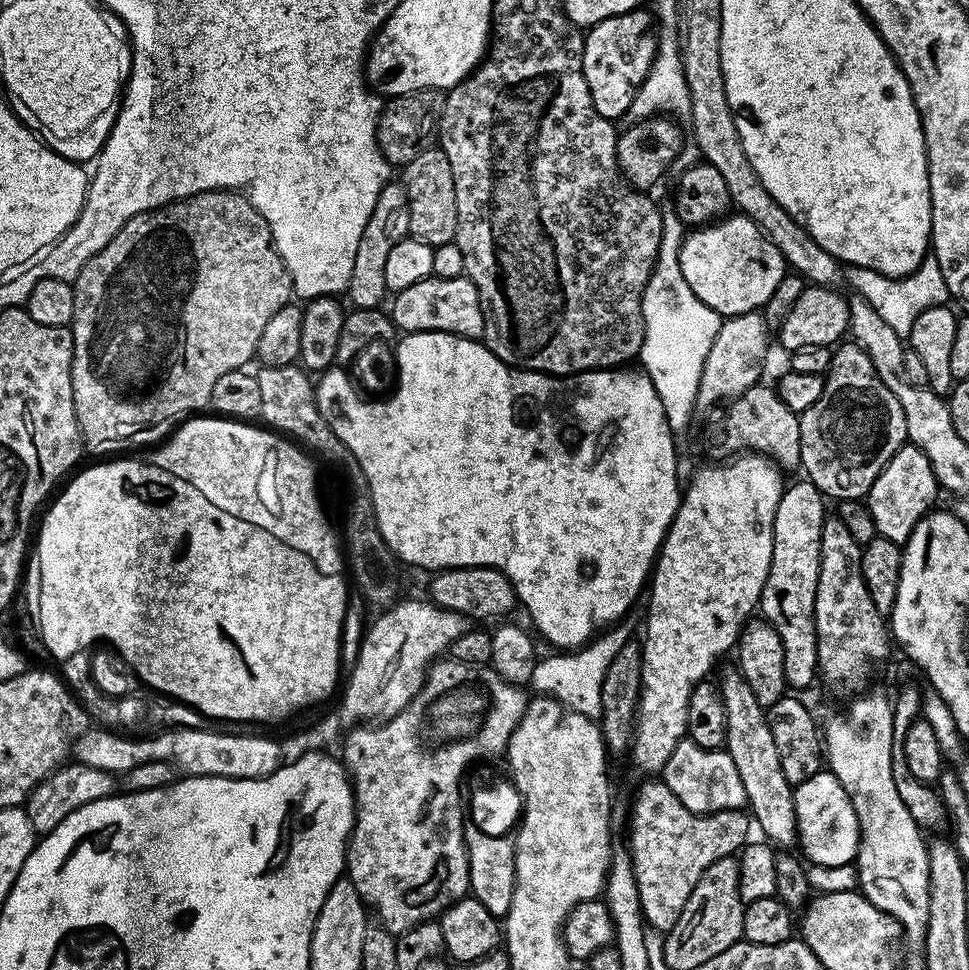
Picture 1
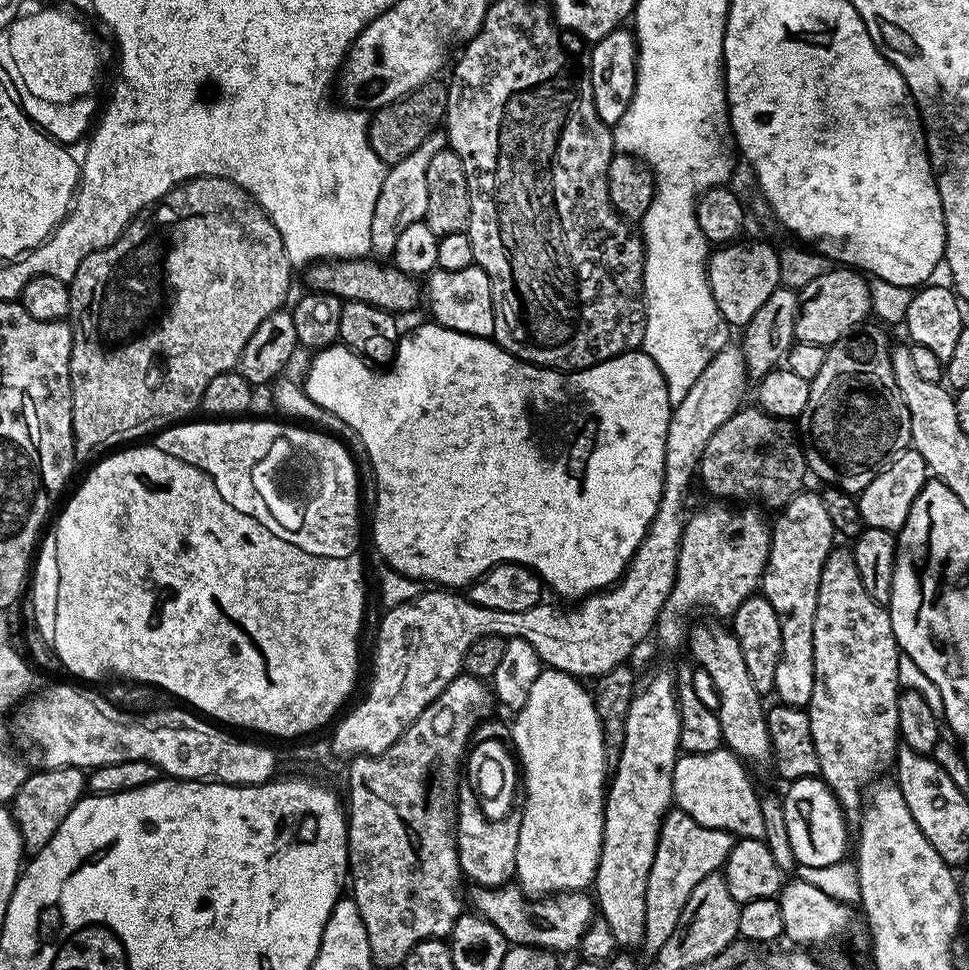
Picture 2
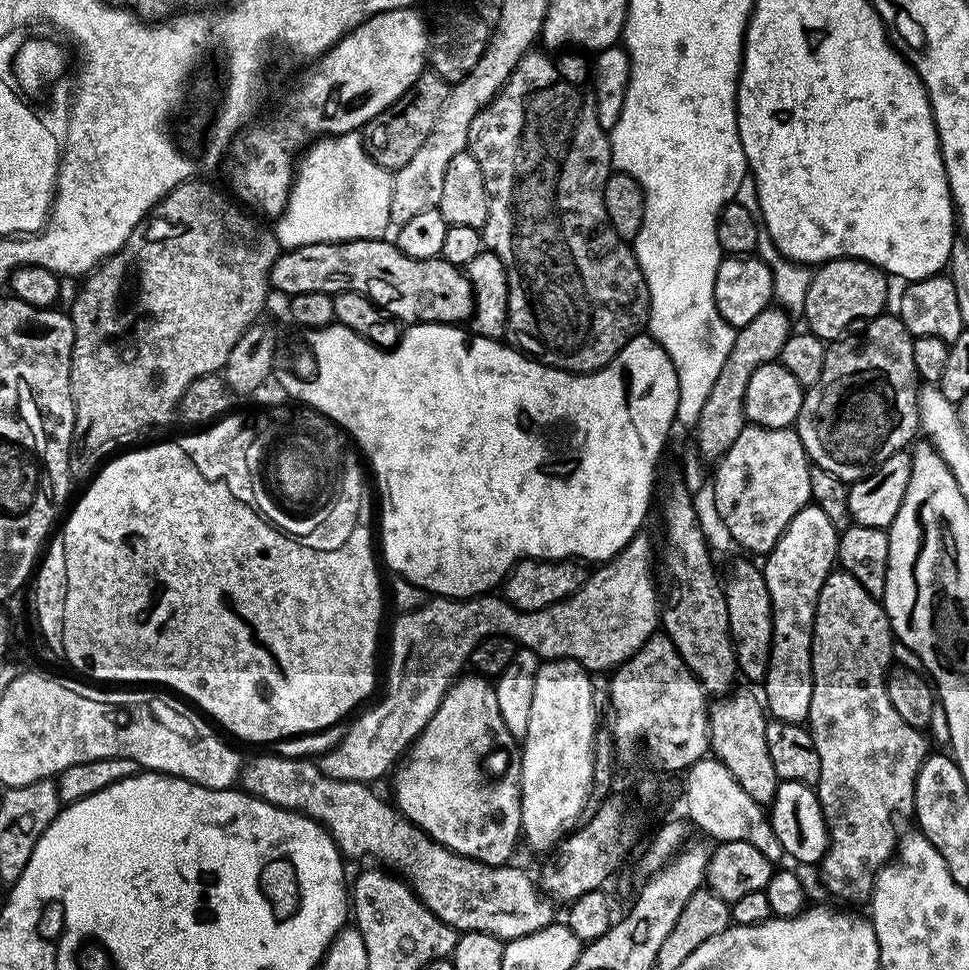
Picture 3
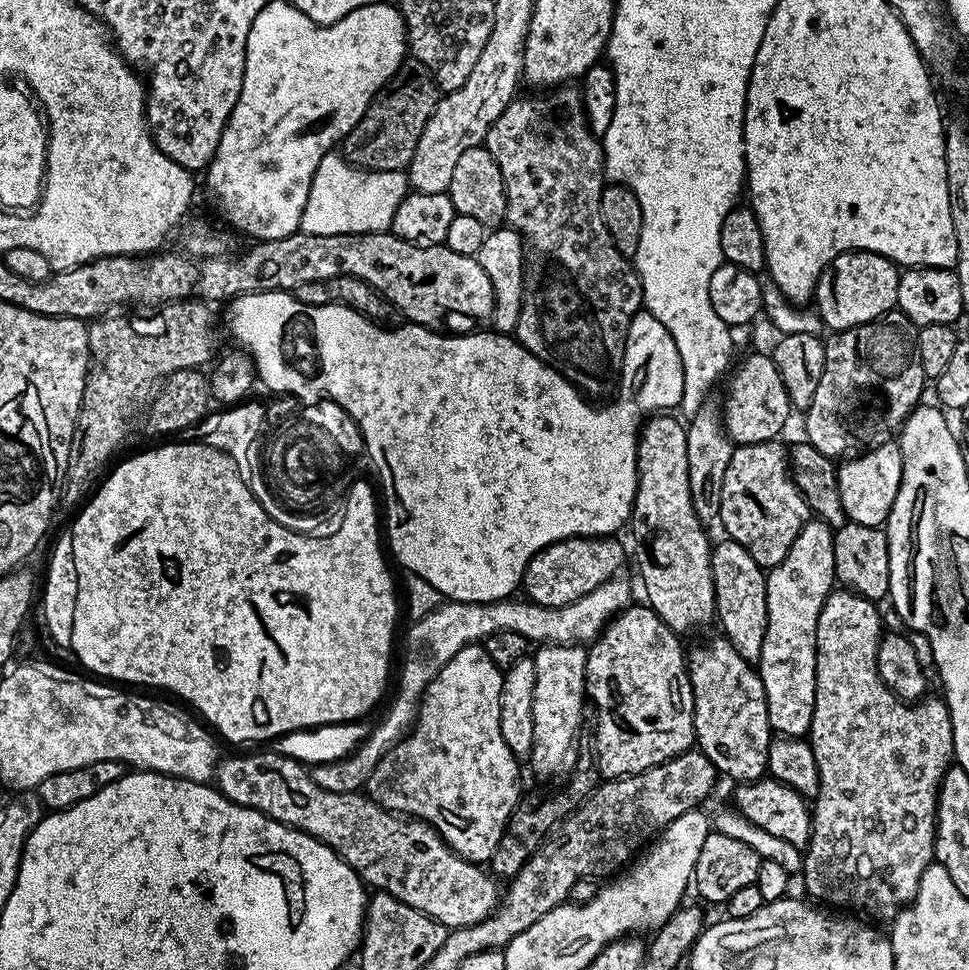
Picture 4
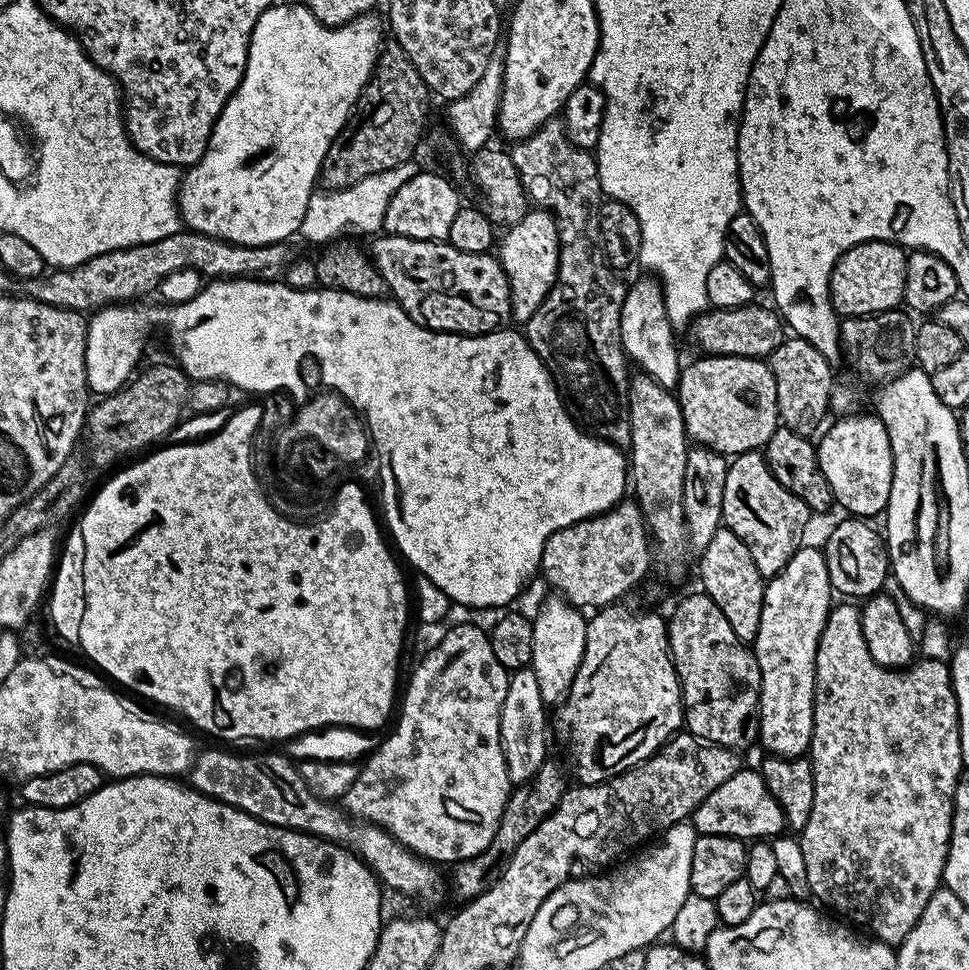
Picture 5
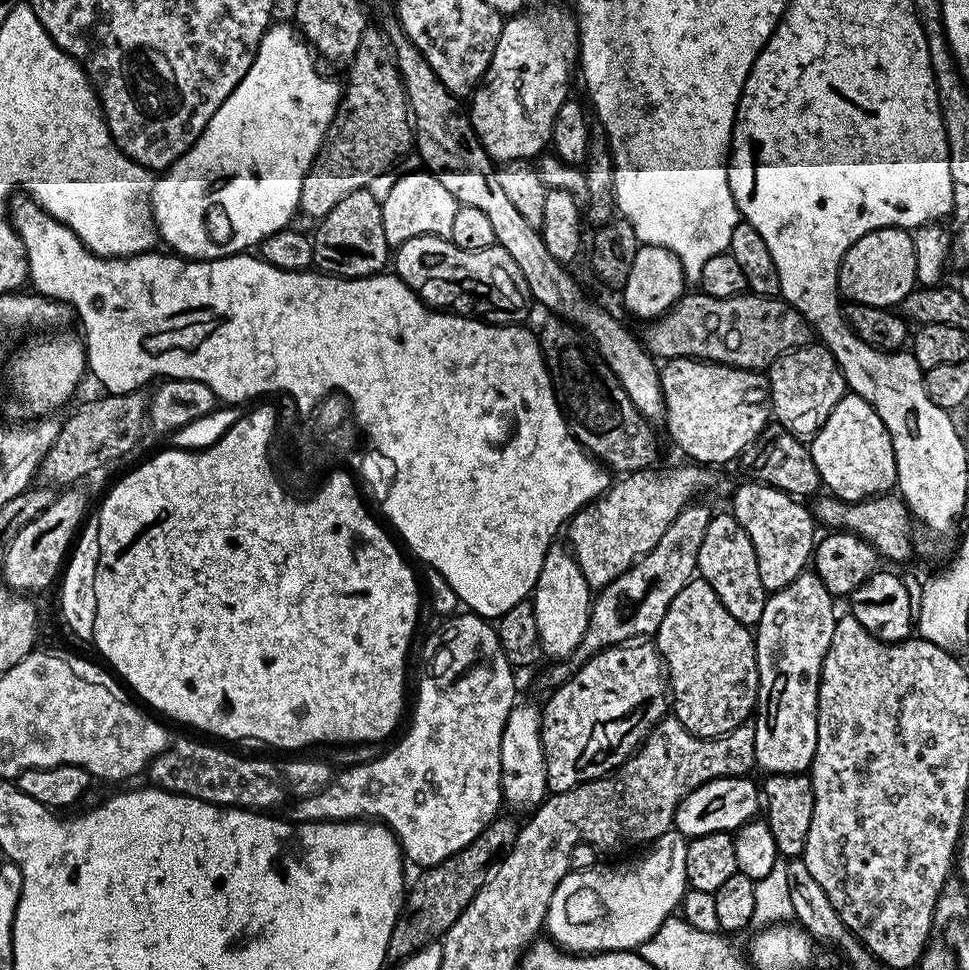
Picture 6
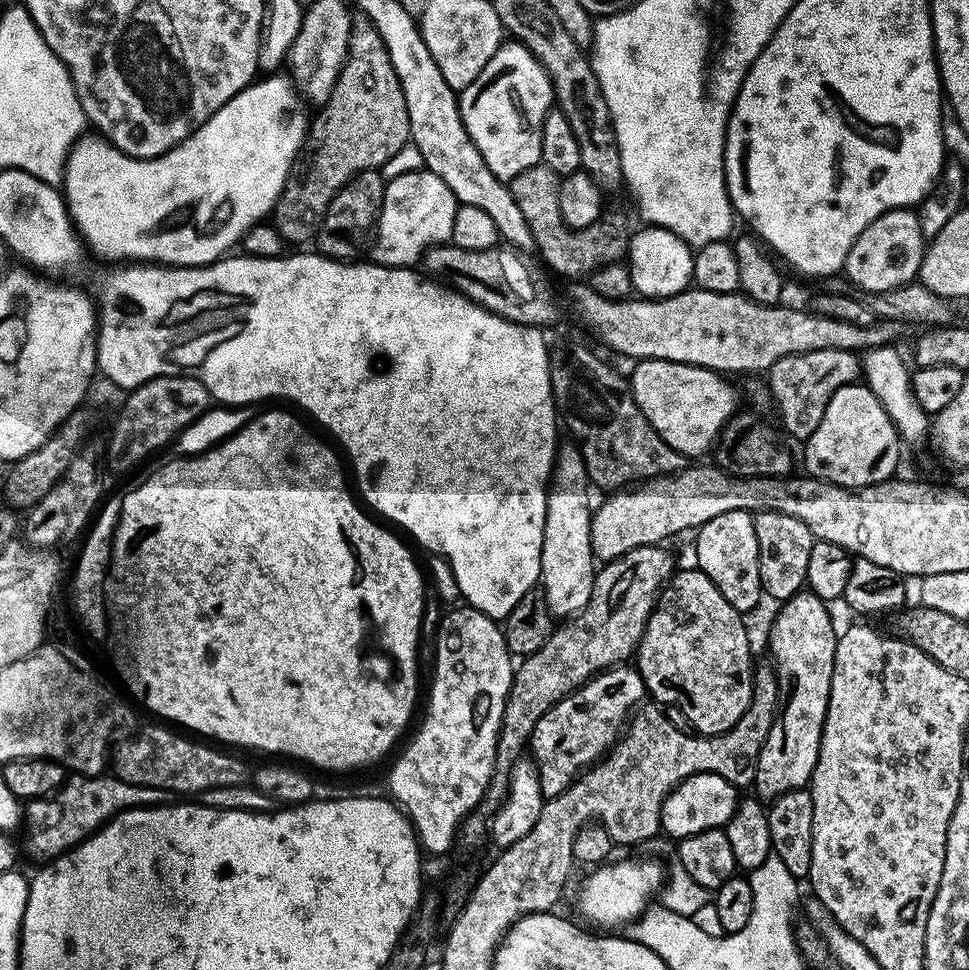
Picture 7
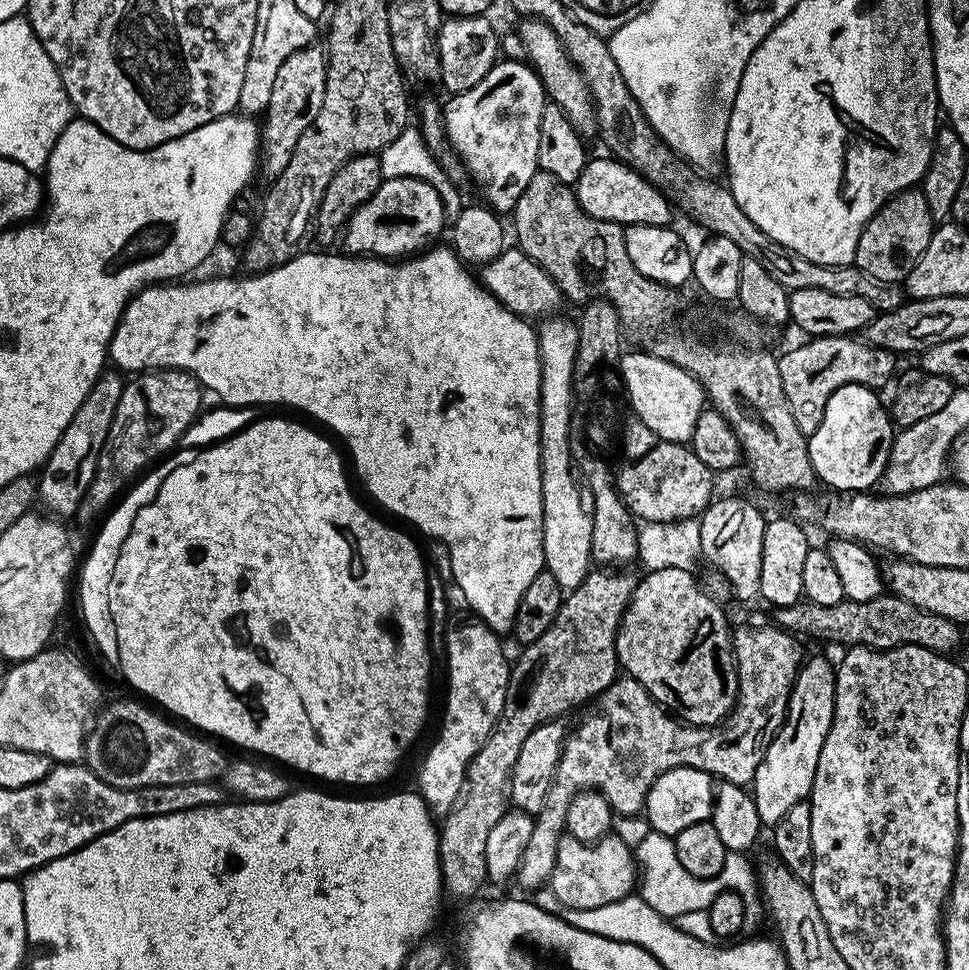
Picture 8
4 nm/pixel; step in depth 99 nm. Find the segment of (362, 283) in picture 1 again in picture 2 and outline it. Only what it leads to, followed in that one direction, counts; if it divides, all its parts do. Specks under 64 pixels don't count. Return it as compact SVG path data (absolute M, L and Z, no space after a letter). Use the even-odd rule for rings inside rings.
M434 131L426 138L426 142L422 142L422 146L418 146L418 150L414 150L414 154L402 158L385 171L382 190L378 194L378 202L374 204L374 219L370 222L370 252L373 257L391 257L398 234L402 234L406 226L423 221L426 201L430 198L430 190L426 186L426 170L430 166L430 158L434 158L434 154L441 152L445 146L445 133Z

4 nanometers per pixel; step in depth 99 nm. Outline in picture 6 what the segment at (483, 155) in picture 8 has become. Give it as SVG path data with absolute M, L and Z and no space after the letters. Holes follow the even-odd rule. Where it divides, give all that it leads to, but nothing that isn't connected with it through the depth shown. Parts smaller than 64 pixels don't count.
M556 8L550 9L548 16L552 19L549 24L543 24L540 20L527 20L527 15L524 14L503 21L501 37L489 68L480 77L480 83L470 96L472 129L476 131L476 137L493 162L528 162L539 157L549 147L558 106L569 99L568 83L572 80L573 65L578 60L578 24L571 15L568 17Z

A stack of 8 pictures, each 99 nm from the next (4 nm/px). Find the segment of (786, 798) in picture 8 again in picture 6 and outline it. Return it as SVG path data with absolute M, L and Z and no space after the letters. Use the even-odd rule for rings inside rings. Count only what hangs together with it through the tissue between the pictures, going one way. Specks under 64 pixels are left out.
M806 570L803 572L798 578L794 578L794 582L790 582L790 586L786 586L782 590L778 590L777 592L771 593L765 599L764 609L762 610L762 618L760 619L759 624L755 625L754 628L754 639L756 642L756 669L758 670L758 674L760 675L760 688L756 692L756 703L758 705L758 711L754 716L754 723L756 725L756 768L762 770L765 768L765 773L775 774L777 772L781 772L782 774L786 774L787 776L793 774L804 774L809 771L812 767L812 759L814 758L814 754L816 753L816 739L818 738L818 722L816 721L816 707L818 706L818 690L820 689L820 671L822 670L822 666L824 665L824 659L826 658L826 654L830 650L830 638L834 638L834 626L836 625L838 619L838 611L836 612L836 608L834 605L834 598L831 594L826 590L826 586L816 577L815 571Z

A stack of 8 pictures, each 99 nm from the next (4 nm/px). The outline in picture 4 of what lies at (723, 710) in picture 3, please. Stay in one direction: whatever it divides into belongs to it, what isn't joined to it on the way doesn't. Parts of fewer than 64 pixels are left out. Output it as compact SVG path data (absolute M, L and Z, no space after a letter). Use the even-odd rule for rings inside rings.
M723 638L708 640L697 646L686 656L688 677L694 694L694 730L696 731L695 747L710 762L721 777L729 776L735 782L751 782L765 779L768 771L768 747L774 735L768 721L768 703L766 690L762 686L759 671L734 650L734 646Z

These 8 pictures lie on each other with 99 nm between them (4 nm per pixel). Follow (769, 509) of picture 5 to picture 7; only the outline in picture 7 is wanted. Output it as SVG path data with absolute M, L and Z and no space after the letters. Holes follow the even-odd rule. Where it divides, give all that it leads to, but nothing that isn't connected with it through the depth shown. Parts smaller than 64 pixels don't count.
M757 512L754 516L758 534L758 558L760 559L760 587L765 597L773 596L776 602L796 596L806 584L806 565L810 562L813 536L808 527L790 514Z

